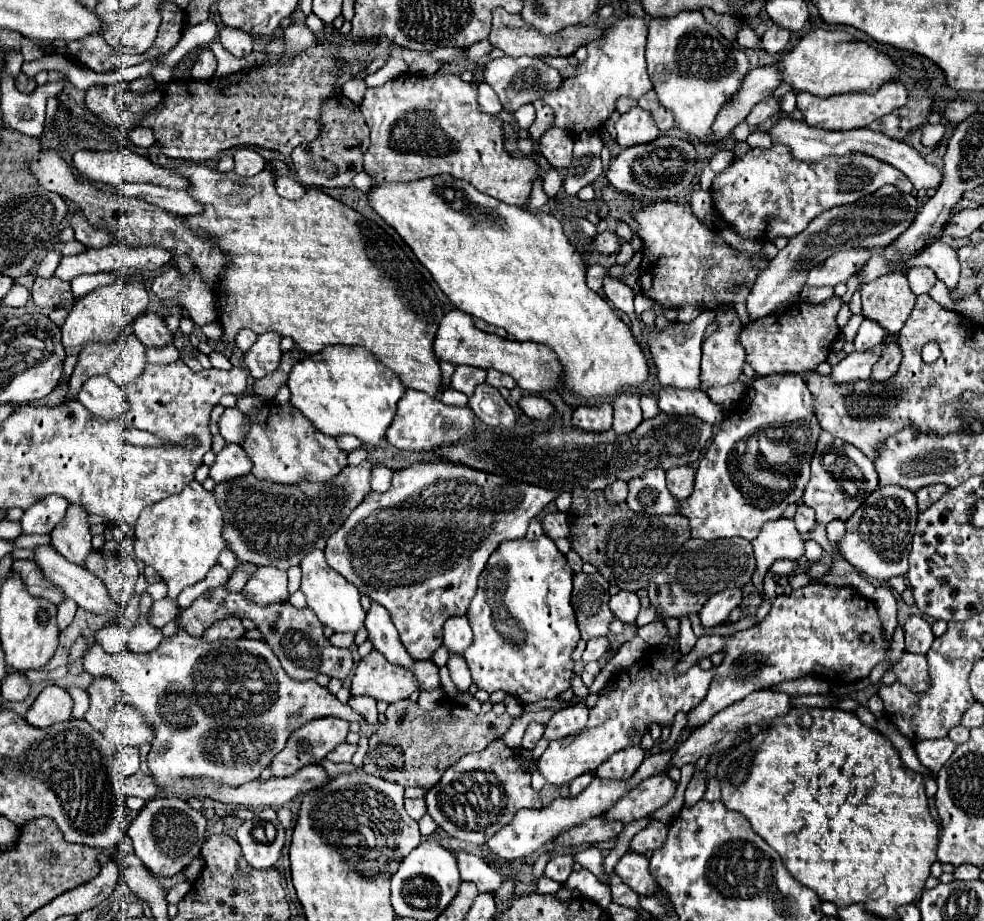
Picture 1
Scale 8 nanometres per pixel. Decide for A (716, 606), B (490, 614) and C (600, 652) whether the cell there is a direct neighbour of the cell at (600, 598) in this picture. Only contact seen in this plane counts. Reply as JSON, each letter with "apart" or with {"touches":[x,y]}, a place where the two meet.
{"A":"apart","B":{"touches":[573,608]},"C":{"touches":[596,637]}}

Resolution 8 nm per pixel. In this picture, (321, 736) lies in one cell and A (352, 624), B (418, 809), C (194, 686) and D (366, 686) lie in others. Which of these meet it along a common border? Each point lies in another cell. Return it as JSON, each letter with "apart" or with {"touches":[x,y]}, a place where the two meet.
{"A":"apart","B":"apart","C":{"touches":[305,724]},"D":"apart"}

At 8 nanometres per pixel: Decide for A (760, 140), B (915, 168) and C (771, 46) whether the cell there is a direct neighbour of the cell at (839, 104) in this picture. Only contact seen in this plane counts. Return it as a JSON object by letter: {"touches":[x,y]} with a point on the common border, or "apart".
{"A":"apart","B":{"touches":[832,129]},"C":"apart"}

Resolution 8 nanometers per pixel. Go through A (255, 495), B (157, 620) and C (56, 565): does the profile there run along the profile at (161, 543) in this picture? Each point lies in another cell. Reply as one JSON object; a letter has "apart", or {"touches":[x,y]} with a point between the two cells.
{"A":{"touches":[222,518]},"B":{"touches":[171,600]},"C":"apart"}

